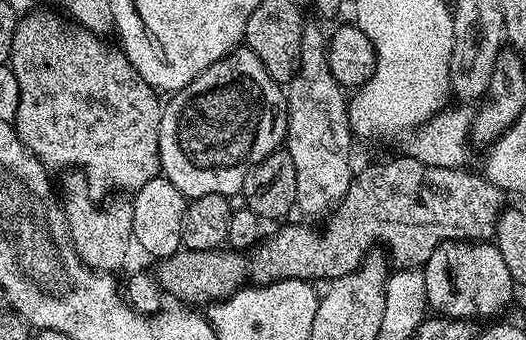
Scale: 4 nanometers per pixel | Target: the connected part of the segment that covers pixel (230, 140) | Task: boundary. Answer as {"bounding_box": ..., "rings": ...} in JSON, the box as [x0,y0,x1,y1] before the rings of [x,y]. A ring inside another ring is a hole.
{"bounding_box":[158,47,288,199],"rings":[[[237,47],[215,61],[202,75],[195,77],[184,89],[175,90],[163,106],[158,131],[160,171],[174,183],[185,198],[222,195],[232,199],[243,190],[246,175],[266,155],[285,144],[288,136],[288,98],[281,82],[266,71],[262,59],[247,47]]]}

